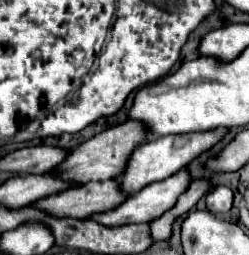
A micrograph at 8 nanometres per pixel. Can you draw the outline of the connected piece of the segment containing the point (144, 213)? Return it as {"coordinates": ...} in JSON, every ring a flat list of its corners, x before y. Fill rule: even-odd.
{"coordinates":[[179,171,169,179,151,183,141,191,129,195,121,205,105,213,95,213,87,219,99,225,131,225,131,223,149,223,159,217,165,209,173,207,177,197,187,189,189,173]]}

